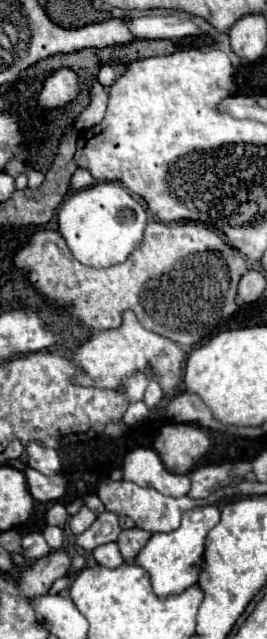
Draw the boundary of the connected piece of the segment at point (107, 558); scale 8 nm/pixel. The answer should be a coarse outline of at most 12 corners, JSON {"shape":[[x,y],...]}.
{"shape":[[114,541],[98,545],[92,557],[104,567],[120,567],[126,559]]}

